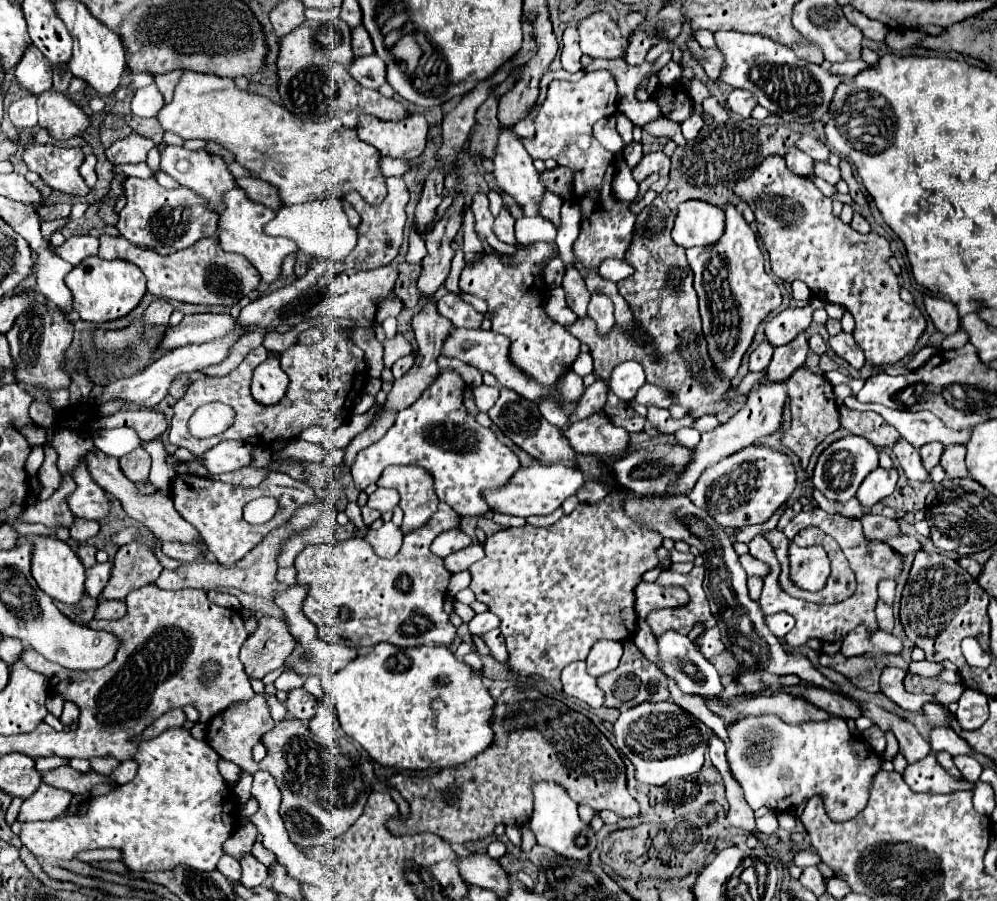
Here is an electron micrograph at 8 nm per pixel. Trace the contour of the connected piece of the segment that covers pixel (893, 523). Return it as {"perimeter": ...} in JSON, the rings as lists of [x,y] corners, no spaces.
{"perimeter":[[[865,515],[861,519],[863,525],[863,533],[865,539],[871,543],[881,541],[885,543],[889,537],[895,537],[901,533],[901,527],[897,523],[897,519],[889,519],[889,517],[881,517],[881,515]]]}

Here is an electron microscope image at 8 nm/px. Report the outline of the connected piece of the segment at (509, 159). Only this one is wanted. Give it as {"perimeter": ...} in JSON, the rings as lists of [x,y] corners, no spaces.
{"perimeter":[[[499,129],[499,137],[497,137],[495,153],[493,153],[493,165],[495,165],[493,173],[495,173],[499,189],[515,197],[515,201],[523,207],[523,215],[527,217],[537,215],[537,201],[541,199],[545,187],[539,181],[539,171],[533,167],[533,159],[529,157],[529,153],[525,153],[523,143],[515,135],[513,129]]]}

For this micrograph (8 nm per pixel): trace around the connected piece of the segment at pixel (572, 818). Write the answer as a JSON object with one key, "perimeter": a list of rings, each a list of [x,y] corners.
{"perimeter":[[[541,781],[541,783],[531,785],[531,793],[533,793],[535,807],[533,807],[533,815],[529,819],[529,825],[537,837],[537,843],[543,847],[549,847],[555,853],[569,857],[569,859],[589,857],[589,853],[595,849],[595,839],[587,839],[587,843],[583,847],[577,843],[577,837],[587,829],[587,825],[579,819],[579,815],[577,815],[579,805],[567,795],[565,787],[555,781]]]}

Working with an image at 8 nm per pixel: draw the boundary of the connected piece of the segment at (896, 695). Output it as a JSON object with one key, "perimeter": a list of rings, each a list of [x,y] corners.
{"perimeter":[[[885,667],[881,673],[881,691],[895,701],[899,707],[909,709],[909,711],[919,711],[923,707],[923,703],[927,701],[935,701],[931,695],[913,695],[903,687],[903,669],[897,667]]]}

